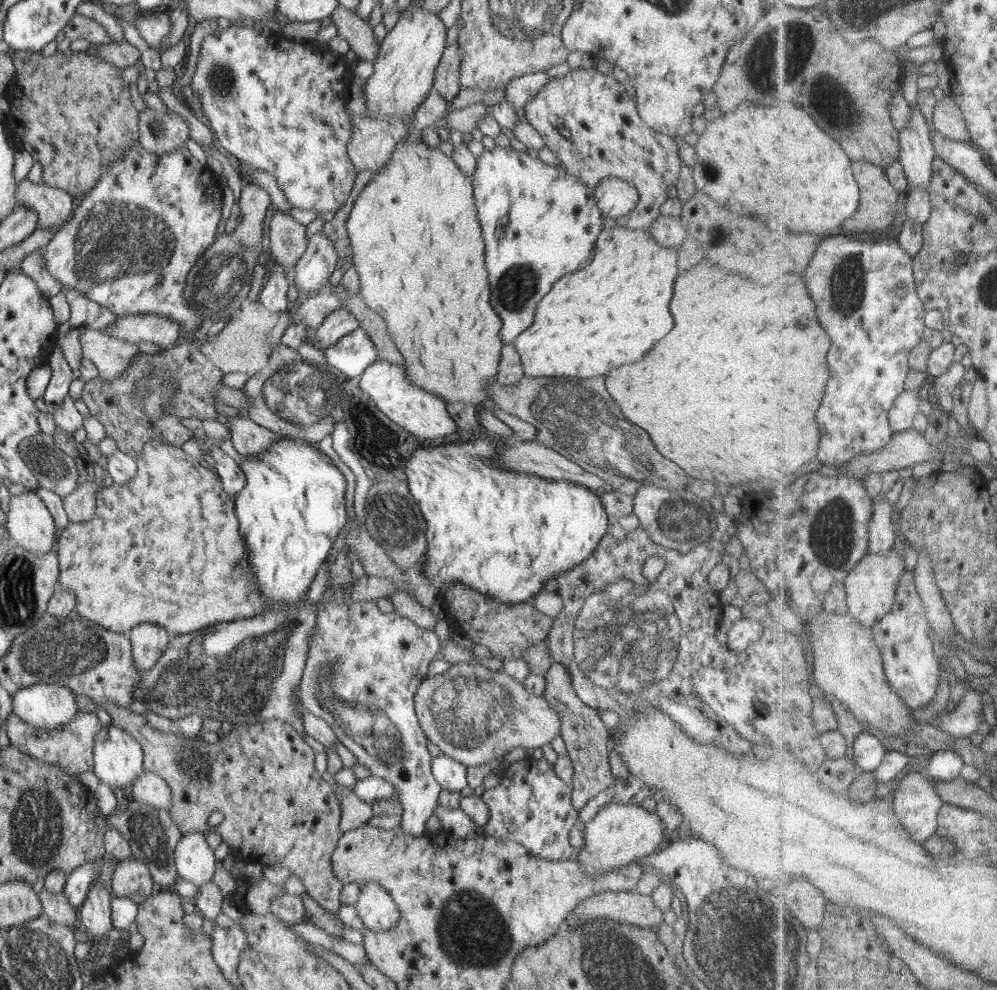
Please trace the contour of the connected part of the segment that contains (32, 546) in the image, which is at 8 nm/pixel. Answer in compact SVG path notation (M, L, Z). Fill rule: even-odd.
M34 492L11 496L6 528L14 545L36 555L55 550L58 532L54 518Z

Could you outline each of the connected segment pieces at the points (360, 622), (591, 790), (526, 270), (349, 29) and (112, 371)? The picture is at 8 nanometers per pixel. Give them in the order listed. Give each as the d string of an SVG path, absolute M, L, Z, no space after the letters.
M345 547L344 552L340 552L338 557L330 566L328 566L328 573L330 573L330 585L327 590L322 595L321 609L318 611L316 620L316 630L312 632L310 636L310 644L308 647L308 652L306 655L304 670L301 676L301 681L299 684L299 700L301 700L301 705L305 710L319 716L322 720L325 720L335 732L337 740L342 742L352 754L358 759L360 765L364 765L366 770L370 770L370 774L376 777L381 777L385 779L386 782L393 783L396 796L398 800L402 803L403 814L402 822L400 828L403 832L408 834L408 836L420 836L422 833L426 832L424 826L426 826L426 820L434 814L434 810L439 803L439 794L442 791L441 786L436 782L434 776L431 772L431 760L433 759L426 748L426 735L425 732L421 730L419 725L419 720L417 719L417 714L415 713L415 694L420 683L427 678L428 664L440 654L441 645L438 636L430 630L423 629L424 638L404 638L406 634L404 632L414 632L416 625L414 622L410 621L410 618L403 617L402 614L394 613L382 614L378 610L378 606L374 604L374 601L363 600L358 602L338 602L341 600L341 596L337 595L337 590L341 590L343 586L347 584L353 584L358 578L352 575L350 572L350 562L348 562L348 548Z
M553 662L545 676L544 696L548 703L556 709L561 718L561 737L565 742L567 752L573 765L572 802L579 812L583 806L594 798L598 792L606 790L614 783L614 774L608 760L607 727L600 719L600 714L582 703L572 688L569 671L564 664Z
M496 146L496 148L490 150L490 152L484 151L484 153L477 158L477 167L475 173L471 176L471 181L475 205L477 206L477 215L483 230L484 244L486 246L486 270L488 270L488 278L490 278L490 286L492 286L490 302L492 302L492 308L496 310L496 314L501 318L502 326L499 335L503 344L506 345L513 343L515 338L518 338L518 335L523 333L523 330L532 326L538 302L550 292L552 284L558 282L560 276L570 274L570 272L576 272L576 270L582 270L582 268L586 268L586 266L590 264L591 259L594 258L595 242L601 231L607 225L606 219L602 211L597 207L593 188L587 187L585 184L582 184L579 178L568 174L566 169L560 164L558 166L551 166L550 164L544 163L539 158L531 158L525 150L521 150L517 147L508 146L504 148L504 146Z
M341 5L330 16L332 24L336 26L338 35L350 45L358 60L371 60L375 62L381 44L372 32L372 24L364 22L355 12L347 10Z
M80 329L79 341L81 342L82 356L92 362L97 368L97 378L102 381L114 381L128 370L133 358L140 353L137 343L115 339L98 329Z

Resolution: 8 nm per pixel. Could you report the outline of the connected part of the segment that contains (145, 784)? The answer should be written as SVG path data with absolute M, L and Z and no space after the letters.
M142 770L142 775L133 784L134 796L136 800L142 798L142 802L170 811L173 802L171 801L171 790L167 782L155 773Z

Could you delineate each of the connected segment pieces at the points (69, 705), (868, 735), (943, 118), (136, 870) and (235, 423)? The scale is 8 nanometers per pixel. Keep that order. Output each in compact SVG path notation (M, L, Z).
M43 680L22 688L13 696L13 710L24 722L51 731L61 729L78 712L74 693L68 686L54 685Z
M866 730L857 736L853 748L858 766L863 771L878 770L890 751L879 736Z
M952 96L937 104L933 120L937 130L946 136L975 144L975 138L965 112Z
M134 857L119 861L110 887L112 895L129 898L137 905L142 904L157 891L149 867Z
M237 416L232 418L226 424L230 427L234 448L243 456L255 458L279 440L277 433L258 426L253 420Z

